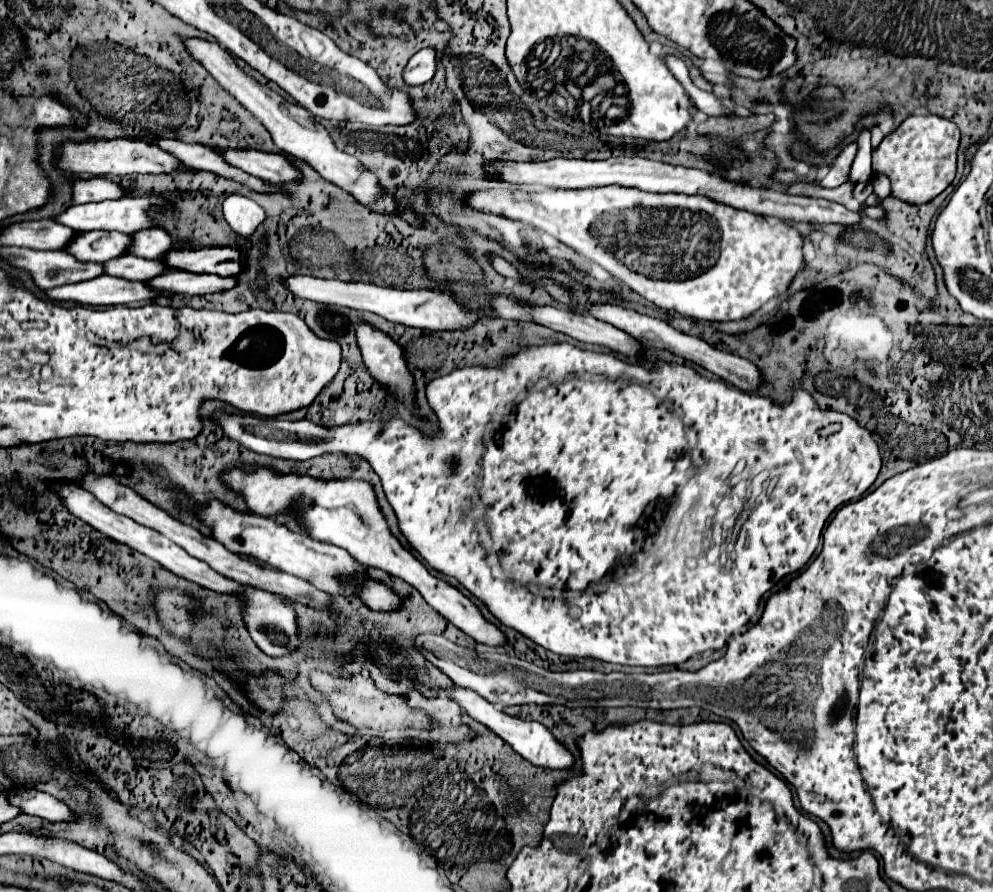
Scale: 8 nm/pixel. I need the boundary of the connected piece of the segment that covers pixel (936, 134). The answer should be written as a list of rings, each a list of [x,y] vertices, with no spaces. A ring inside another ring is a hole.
[[[907,116],[901,126],[887,134],[873,150],[873,174],[885,174],[891,180],[891,194],[895,198],[909,204],[925,204],[953,182],[959,138],[957,126],[941,116]]]

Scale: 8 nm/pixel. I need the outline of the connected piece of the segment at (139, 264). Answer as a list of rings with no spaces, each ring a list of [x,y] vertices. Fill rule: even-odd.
[[[119,256],[117,260],[109,260],[109,264],[105,264],[105,272],[109,276],[139,280],[139,282],[145,282],[157,274],[163,274],[165,270],[167,266],[163,264],[163,260],[145,260],[137,256]]]

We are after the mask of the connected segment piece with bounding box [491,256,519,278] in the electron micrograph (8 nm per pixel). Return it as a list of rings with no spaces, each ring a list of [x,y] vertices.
[[[493,256],[493,258],[491,258],[491,264],[495,266],[495,270],[497,270],[499,274],[503,274],[503,276],[507,276],[507,278],[519,278],[517,270],[515,270],[515,268],[513,268],[509,262],[505,262],[503,258]]]

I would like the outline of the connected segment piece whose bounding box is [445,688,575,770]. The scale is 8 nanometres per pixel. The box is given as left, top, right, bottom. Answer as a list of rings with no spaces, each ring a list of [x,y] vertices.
[[[455,688],[455,690],[445,690],[445,694],[449,698],[453,698],[471,718],[479,720],[481,724],[489,726],[495,734],[499,734],[507,744],[511,744],[511,748],[515,752],[519,752],[525,760],[529,760],[535,766],[541,768],[549,768],[549,770],[571,770],[575,766],[575,756],[569,752],[569,748],[565,744],[561,744],[541,722],[527,722],[515,716],[505,714],[503,710],[499,710],[497,706],[489,704],[485,698],[481,698],[477,692],[469,690],[469,688]]]

